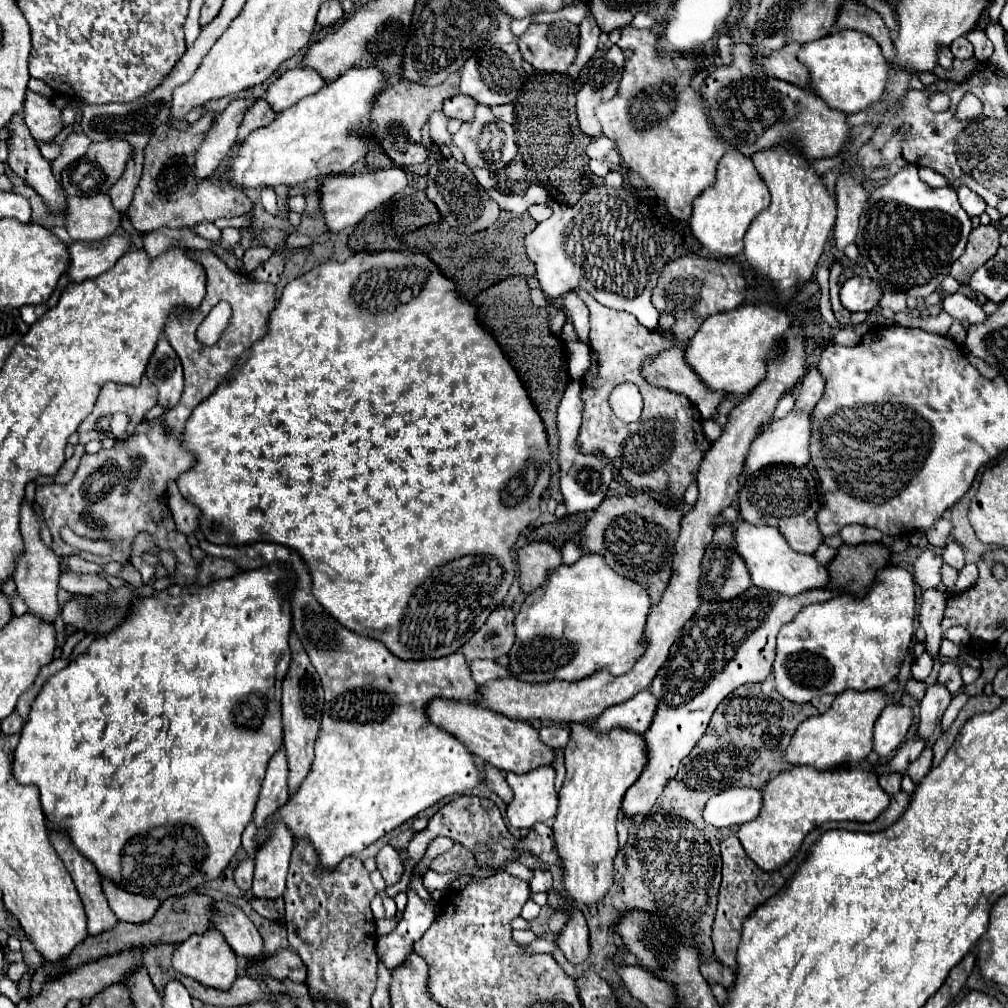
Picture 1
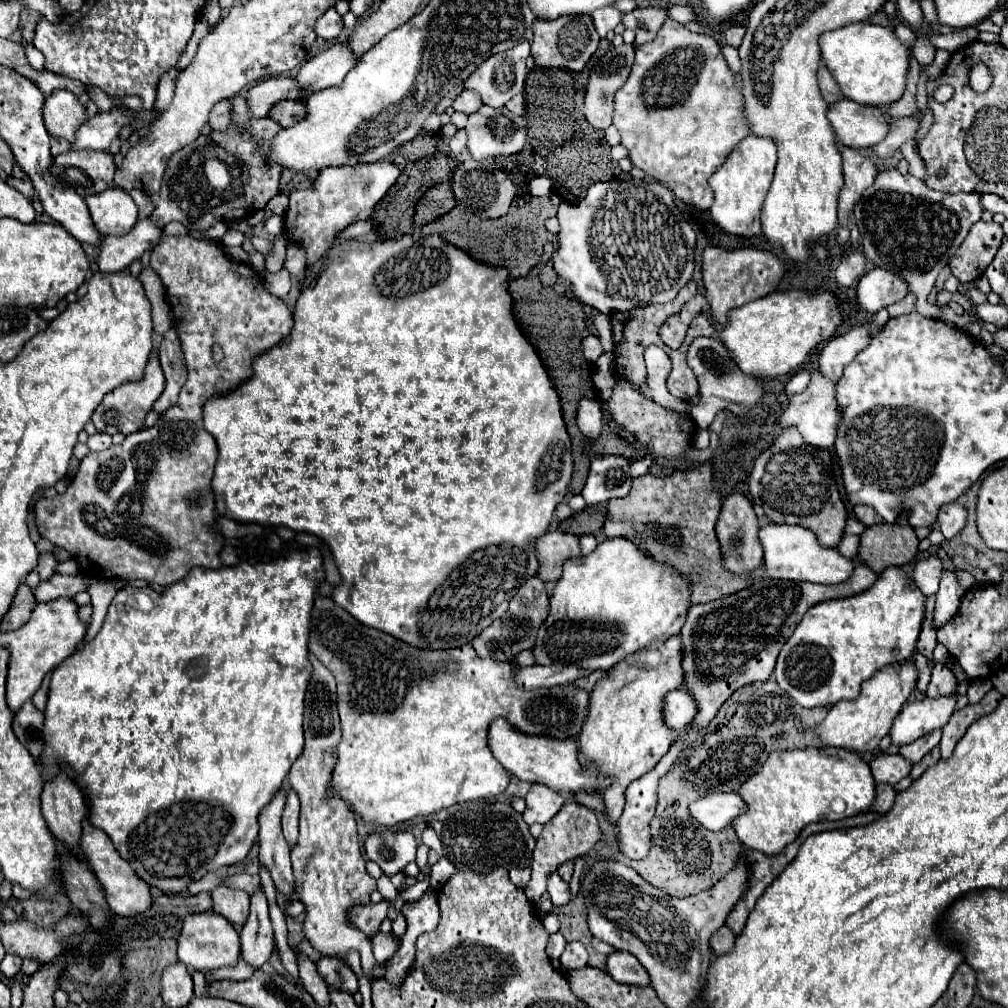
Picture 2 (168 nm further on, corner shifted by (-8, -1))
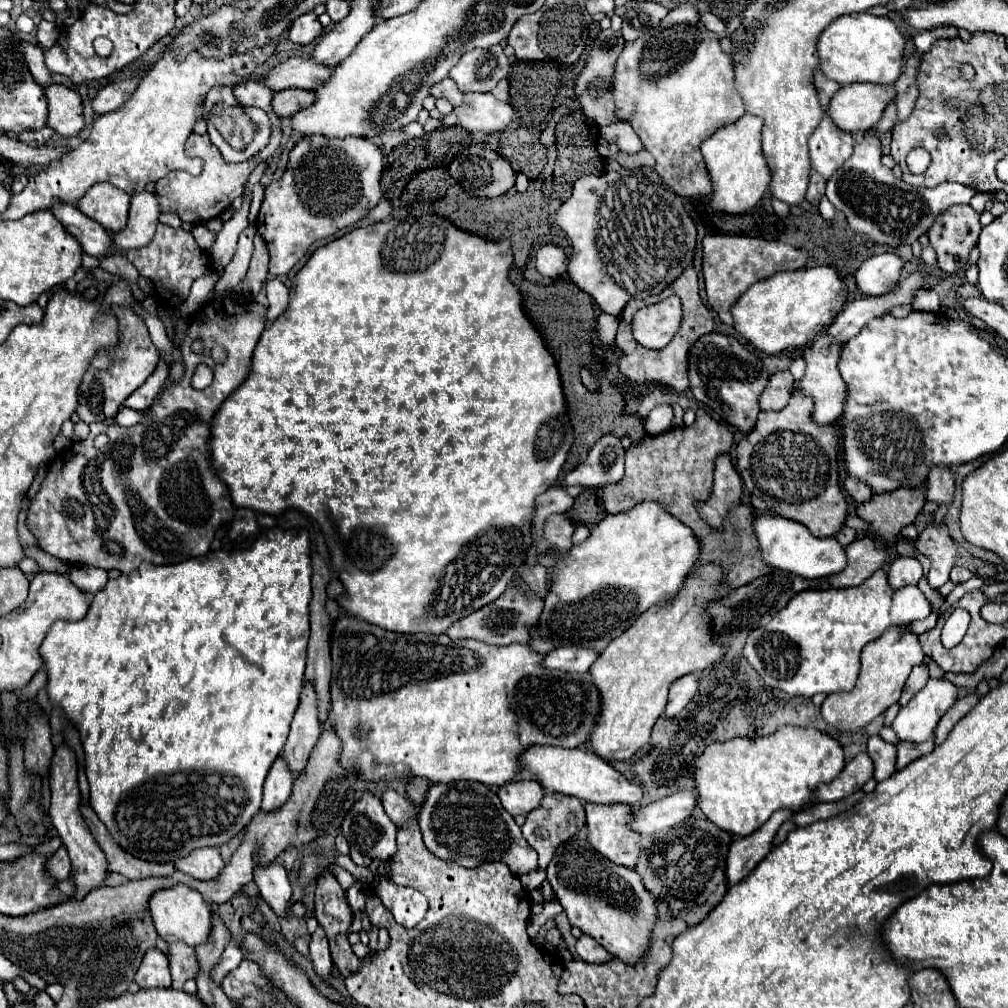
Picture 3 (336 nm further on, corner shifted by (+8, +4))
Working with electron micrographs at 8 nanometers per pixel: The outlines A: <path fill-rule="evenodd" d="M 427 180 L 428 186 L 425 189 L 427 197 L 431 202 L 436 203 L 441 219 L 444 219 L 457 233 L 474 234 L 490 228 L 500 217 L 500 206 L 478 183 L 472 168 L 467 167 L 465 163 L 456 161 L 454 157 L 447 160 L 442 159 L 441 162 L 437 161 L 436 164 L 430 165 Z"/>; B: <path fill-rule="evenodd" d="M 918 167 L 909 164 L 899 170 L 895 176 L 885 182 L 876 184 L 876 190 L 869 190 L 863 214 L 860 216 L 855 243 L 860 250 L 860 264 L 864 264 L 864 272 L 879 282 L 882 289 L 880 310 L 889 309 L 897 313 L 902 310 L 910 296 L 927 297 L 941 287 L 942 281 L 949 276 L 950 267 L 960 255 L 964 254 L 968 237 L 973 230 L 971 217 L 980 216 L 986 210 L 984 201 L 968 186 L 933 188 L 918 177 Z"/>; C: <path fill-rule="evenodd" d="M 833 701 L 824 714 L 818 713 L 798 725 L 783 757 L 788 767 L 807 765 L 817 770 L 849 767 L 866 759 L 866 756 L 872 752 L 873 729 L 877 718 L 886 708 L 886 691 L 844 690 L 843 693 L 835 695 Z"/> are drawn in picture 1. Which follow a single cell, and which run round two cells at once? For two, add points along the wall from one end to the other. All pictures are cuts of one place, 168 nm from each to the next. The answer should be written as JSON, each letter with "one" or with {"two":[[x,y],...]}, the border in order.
{"A":"one","B":{"two":[[955,189],[959,205],[971,216]]},"C":"one"}

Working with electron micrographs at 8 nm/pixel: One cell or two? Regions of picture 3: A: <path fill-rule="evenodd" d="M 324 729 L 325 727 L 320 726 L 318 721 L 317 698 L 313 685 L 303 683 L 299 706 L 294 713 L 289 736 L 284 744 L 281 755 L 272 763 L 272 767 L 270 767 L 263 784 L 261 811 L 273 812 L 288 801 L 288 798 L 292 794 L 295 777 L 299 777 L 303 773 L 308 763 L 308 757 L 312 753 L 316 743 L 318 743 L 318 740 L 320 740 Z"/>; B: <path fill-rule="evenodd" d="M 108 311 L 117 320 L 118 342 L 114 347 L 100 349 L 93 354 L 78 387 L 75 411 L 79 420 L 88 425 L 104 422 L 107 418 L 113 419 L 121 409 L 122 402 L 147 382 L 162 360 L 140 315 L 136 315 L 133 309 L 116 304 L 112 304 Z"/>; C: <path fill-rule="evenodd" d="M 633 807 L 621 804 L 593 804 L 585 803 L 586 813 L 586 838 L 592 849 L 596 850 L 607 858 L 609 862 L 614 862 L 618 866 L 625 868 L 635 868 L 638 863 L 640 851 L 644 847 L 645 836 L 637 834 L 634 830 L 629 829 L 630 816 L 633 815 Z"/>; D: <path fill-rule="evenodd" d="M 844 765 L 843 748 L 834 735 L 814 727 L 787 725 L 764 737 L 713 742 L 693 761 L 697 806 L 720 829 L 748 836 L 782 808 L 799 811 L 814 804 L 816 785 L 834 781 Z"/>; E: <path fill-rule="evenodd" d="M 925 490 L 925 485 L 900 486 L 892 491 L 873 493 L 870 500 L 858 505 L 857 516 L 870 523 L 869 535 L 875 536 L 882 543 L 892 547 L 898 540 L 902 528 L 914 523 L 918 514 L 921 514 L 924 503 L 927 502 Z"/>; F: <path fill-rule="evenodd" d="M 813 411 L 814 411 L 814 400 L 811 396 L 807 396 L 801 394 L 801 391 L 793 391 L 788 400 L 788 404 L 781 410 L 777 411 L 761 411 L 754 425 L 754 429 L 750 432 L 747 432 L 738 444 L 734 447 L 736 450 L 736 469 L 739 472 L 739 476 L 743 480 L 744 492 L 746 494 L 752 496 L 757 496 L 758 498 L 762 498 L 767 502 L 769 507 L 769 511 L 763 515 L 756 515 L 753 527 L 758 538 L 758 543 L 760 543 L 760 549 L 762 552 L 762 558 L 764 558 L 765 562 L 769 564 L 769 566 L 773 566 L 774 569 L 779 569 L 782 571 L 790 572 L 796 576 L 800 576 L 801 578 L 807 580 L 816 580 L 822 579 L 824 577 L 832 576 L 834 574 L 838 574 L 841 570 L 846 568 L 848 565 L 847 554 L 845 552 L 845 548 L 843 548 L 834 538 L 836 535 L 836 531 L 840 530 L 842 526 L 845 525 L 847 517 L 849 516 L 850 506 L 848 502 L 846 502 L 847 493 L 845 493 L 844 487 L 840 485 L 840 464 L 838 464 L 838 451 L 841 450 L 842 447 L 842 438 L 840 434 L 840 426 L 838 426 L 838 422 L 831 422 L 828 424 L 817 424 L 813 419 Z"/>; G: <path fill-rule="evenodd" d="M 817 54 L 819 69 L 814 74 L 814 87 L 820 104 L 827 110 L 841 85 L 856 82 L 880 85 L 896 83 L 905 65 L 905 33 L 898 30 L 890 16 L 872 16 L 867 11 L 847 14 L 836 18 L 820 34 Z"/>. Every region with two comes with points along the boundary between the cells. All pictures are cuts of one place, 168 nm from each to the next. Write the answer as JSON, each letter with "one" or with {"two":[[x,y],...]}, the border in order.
{"A":{"two":[[282,755],[283,760],[295,776]]},"B":"one","C":"one","D":"one","E":"one","F":{"two":[[768,512],[770,511],[799,521],[817,537],[833,536]]},"G":{"two":[[818,69],[829,78],[840,85]]}}

